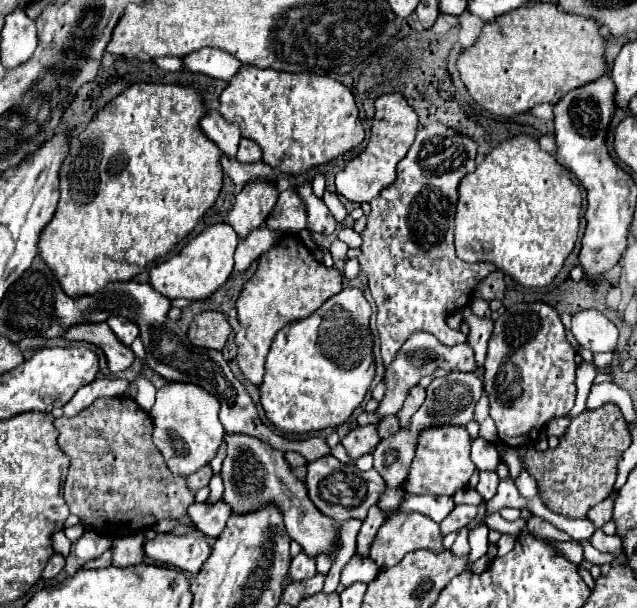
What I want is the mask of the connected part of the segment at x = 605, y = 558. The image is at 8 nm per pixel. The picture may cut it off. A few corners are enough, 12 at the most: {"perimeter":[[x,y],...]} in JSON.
{"perimeter":[[579,541],[590,564],[610,564],[614,554],[591,549],[589,541]]}

